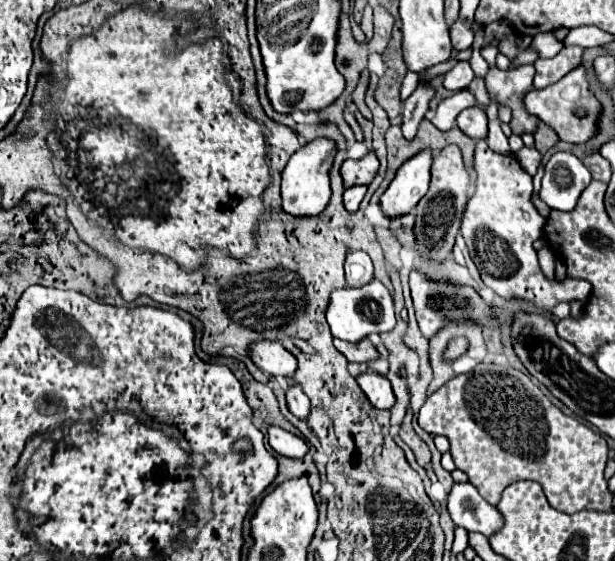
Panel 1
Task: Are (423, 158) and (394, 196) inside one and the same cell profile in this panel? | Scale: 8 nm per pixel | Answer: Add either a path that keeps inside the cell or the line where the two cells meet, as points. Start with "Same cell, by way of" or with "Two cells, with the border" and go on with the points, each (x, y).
Same cell, by way of (410, 176), (393, 194)

